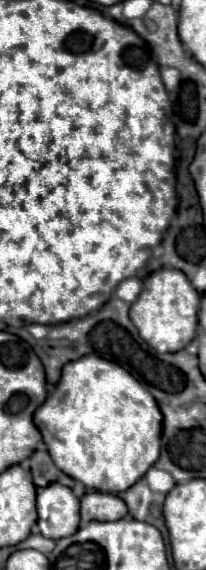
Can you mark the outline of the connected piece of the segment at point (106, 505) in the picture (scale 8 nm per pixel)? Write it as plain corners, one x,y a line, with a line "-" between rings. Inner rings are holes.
100,491
86,493
80,499
80,503
82,503
80,515
82,515
84,523
88,523
88,521
118,521
128,515
126,503
118,495
112,495
112,493
100,493

